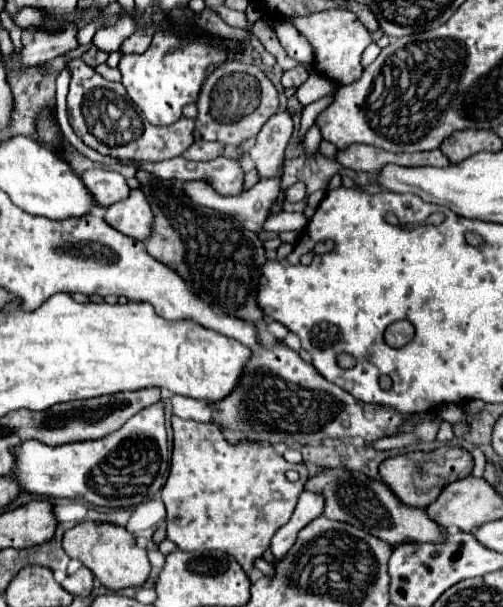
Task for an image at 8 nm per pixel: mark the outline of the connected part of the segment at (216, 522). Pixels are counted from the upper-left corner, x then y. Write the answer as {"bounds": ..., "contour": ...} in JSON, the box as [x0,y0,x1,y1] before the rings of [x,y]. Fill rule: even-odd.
{"bounds":[162,416,308,572],"contour":[[[172,416],[174,430],[174,448],[172,448],[172,464],[168,480],[162,488],[162,500],[168,512],[168,540],[178,544],[180,550],[222,550],[234,556],[240,566],[250,572],[252,562],[262,556],[262,552],[270,546],[274,532],[284,526],[294,508],[298,494],[304,490],[308,480],[308,470],[304,462],[288,464],[280,454],[274,452],[270,444],[230,444],[222,436],[222,428],[214,422],[196,422],[182,420]],[[288,470],[296,470],[300,478],[290,482],[286,478]]]}

